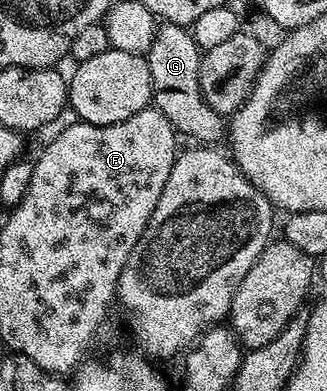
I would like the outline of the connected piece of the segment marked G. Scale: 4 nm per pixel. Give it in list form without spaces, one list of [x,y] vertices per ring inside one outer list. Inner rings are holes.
[[[164,22],[158,26],[156,39],[145,55],[153,89],[154,108],[167,116],[178,134],[194,137],[197,143],[217,143],[227,133],[227,121],[203,99],[199,87],[199,67],[202,49],[198,47],[192,32],[186,26]]]

